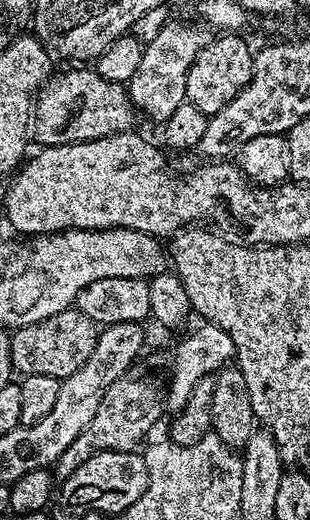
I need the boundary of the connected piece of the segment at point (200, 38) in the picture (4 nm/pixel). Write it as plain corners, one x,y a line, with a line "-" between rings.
168,23
152,40
147,40
138,70
126,84
132,104
143,114
145,111
150,118
163,121
186,101
188,70
194,57
198,57
200,50
210,41
209,36
204,36
205,28
200,27
192,23

